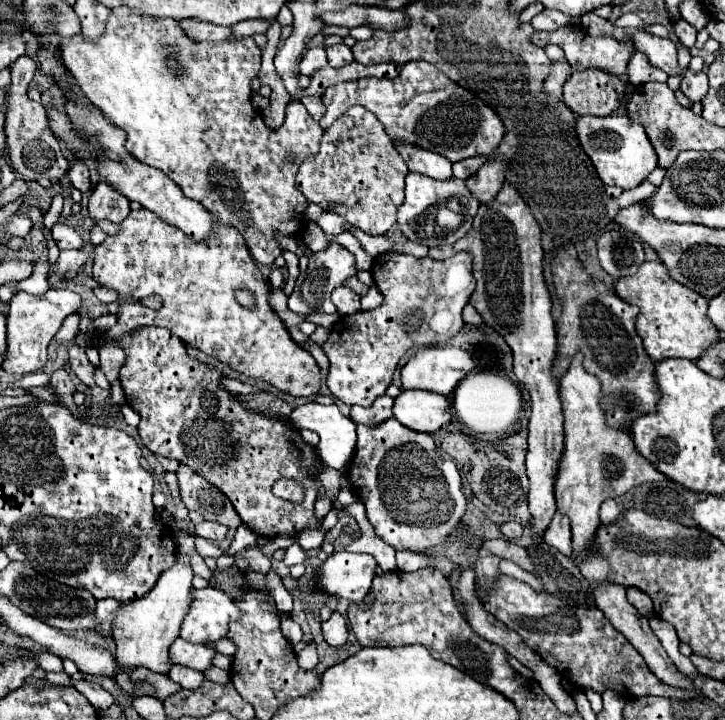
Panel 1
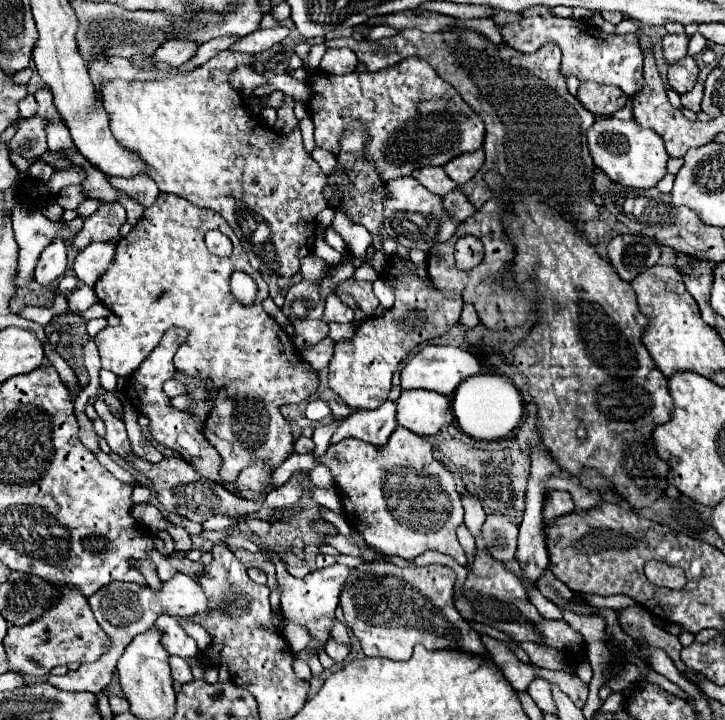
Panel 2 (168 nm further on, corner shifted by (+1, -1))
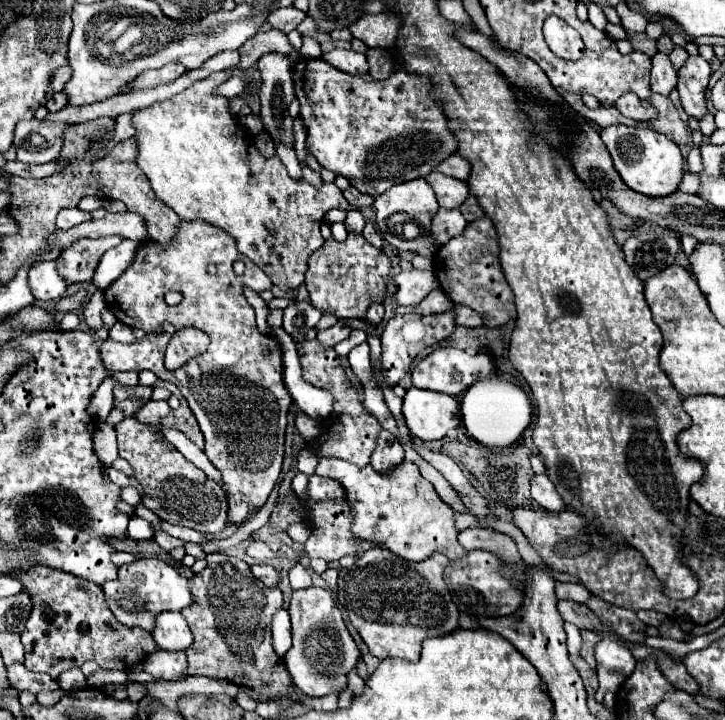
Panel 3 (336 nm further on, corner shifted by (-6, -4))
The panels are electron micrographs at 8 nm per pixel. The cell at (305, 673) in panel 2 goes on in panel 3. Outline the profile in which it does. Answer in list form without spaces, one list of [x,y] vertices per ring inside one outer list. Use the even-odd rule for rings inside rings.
[[[321,587],[297,589],[291,595],[289,615],[293,647],[285,653],[285,663],[291,671],[293,683],[309,697],[323,697],[335,691],[339,693],[347,685],[345,675],[357,665],[361,653],[341,619],[341,611],[335,605],[335,593]]]

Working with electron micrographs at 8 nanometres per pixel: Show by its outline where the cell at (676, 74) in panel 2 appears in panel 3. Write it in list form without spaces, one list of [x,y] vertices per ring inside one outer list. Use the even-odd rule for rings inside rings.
[[[691,55],[687,63],[679,69],[679,81],[677,91],[681,97],[681,105],[687,111],[687,115],[693,115],[701,119],[707,111],[705,105],[705,89],[709,83],[709,63],[701,59],[699,55]]]

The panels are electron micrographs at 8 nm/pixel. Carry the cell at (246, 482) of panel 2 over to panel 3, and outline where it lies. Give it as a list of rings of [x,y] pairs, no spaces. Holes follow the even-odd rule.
[[[181,329],[177,331],[169,345],[167,345],[167,353],[165,353],[165,367],[167,369],[179,369],[181,365],[185,365],[191,357],[203,353],[207,349],[207,335],[199,329]]]

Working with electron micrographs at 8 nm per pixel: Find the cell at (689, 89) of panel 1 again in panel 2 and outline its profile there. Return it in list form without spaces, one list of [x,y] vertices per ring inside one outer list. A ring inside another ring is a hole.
[[[696,84],[690,92],[686,92],[686,94],[682,94],[682,104],[684,104],[684,108],[688,108],[688,110],[692,110],[692,112],[700,112],[700,100],[702,100],[702,86],[700,84]]]

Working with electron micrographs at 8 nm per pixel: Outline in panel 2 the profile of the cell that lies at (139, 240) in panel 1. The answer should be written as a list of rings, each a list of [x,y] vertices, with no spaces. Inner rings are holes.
[[[160,194],[154,206],[150,206],[144,212],[142,220],[130,230],[130,234],[116,244],[116,258],[108,266],[106,274],[96,282],[94,290],[98,300],[120,318],[118,326],[108,326],[94,336],[104,370],[110,370],[118,376],[128,378],[150,356],[150,352],[158,346],[162,334],[168,328],[182,326],[190,330],[188,342],[182,344],[182,348],[174,356],[174,368],[178,372],[184,372],[190,378],[200,380],[204,388],[214,392],[214,402],[204,422],[204,436],[208,436],[208,442],[218,450],[218,454],[224,460],[222,476],[226,476],[228,480],[234,480],[242,468],[252,464],[252,460],[268,460],[268,464],[272,464],[272,470],[276,470],[276,464],[282,464],[282,460],[292,452],[292,446],[294,446],[290,428],[254,428],[258,424],[272,426],[272,422],[266,422],[264,416],[262,416],[262,422],[254,420],[254,414],[256,414],[254,400],[274,408],[280,408],[282,404],[298,404],[316,394],[318,376],[314,372],[304,370],[304,362],[298,358],[298,352],[290,336],[272,316],[264,312],[262,300],[268,296],[268,284],[264,282],[262,274],[250,266],[240,240],[236,238],[234,230],[222,220],[218,212],[198,208],[190,204],[188,200],[178,198],[174,194]],[[208,230],[220,230],[232,240],[234,250],[230,256],[220,258],[208,252],[204,244],[204,236]],[[234,268],[250,274],[258,286],[256,300],[250,306],[240,304],[232,296],[230,274],[234,272]],[[238,398],[244,398],[252,406],[228,406],[228,402],[238,404],[236,402]]]

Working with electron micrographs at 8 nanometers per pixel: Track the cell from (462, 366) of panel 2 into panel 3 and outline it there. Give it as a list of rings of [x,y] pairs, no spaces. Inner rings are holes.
[[[439,347],[433,353],[429,353],[423,361],[417,363],[417,367],[413,369],[411,377],[413,377],[413,385],[419,389],[429,389],[429,391],[437,391],[437,393],[447,393],[457,397],[459,393],[463,393],[471,383],[485,379],[489,373],[493,371],[493,361],[489,355],[485,353],[477,353],[477,355],[467,355],[461,349],[455,347]]]

